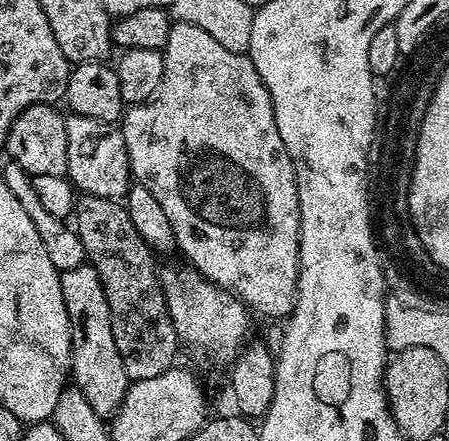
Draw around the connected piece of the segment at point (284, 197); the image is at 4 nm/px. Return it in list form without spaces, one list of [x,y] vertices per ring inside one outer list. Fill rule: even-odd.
[[[172,21],[169,42],[163,47],[162,52],[165,72],[159,91],[147,102],[127,106],[121,119],[121,129],[125,136],[125,148],[129,152],[129,164],[134,181],[145,184],[145,188],[153,192],[157,204],[161,204],[165,216],[169,216],[173,224],[173,236],[178,253],[183,253],[191,261],[188,263],[194,269],[198,270],[204,278],[208,278],[213,285],[220,286],[221,289],[228,290],[230,294],[240,298],[256,315],[259,313],[267,318],[286,319],[295,307],[297,296],[301,220],[295,169],[289,152],[285,148],[285,140],[281,140],[281,132],[277,132],[277,116],[273,112],[271,93],[265,88],[261,76],[257,76],[257,68],[253,68],[253,60],[247,54],[229,52],[229,48],[217,44],[217,40],[213,40],[213,36],[205,32],[205,28],[197,28],[197,24]]]

